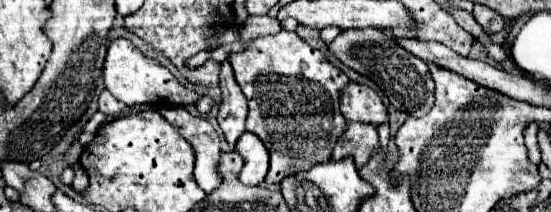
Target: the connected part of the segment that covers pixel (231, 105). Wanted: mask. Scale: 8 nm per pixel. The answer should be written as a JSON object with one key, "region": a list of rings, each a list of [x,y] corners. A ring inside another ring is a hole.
{"region":[[[222,63],[220,67],[220,89],[222,89],[222,105],[218,111],[218,125],[224,131],[224,137],[230,143],[230,147],[234,147],[238,137],[246,131],[244,123],[246,123],[248,105],[246,105],[246,97],[242,95],[234,79],[230,63]]]}

